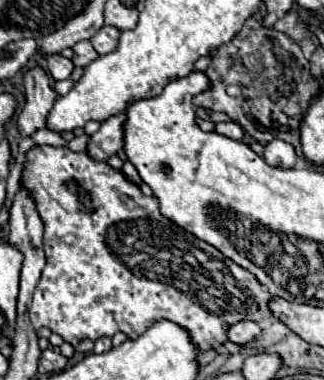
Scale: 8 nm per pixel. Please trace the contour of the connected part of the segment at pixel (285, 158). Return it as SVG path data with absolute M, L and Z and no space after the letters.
M273 139L271 143L265 145L265 161L273 167L283 167L283 169L291 169L297 163L297 153L295 147L291 143L285 143L281 139Z

